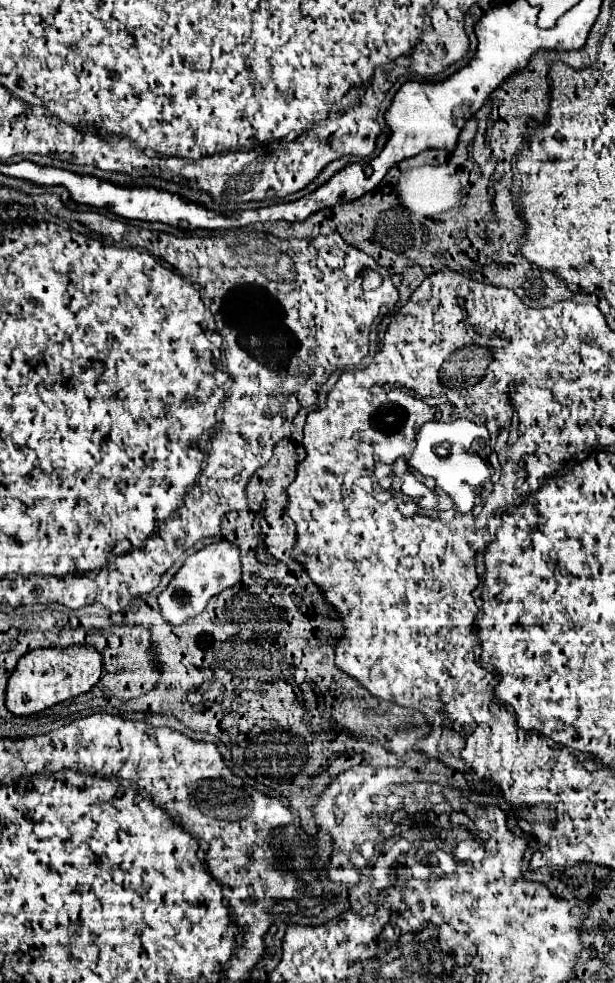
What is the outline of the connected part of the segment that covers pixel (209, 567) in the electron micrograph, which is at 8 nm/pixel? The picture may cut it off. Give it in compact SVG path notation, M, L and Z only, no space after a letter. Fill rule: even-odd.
M229 541L209 543L201 551L187 557L185 565L173 577L169 587L159 595L161 613L171 625L181 625L185 619L199 615L213 595L221 593L227 587L233 587L239 581L241 581L239 547L229 543Z

